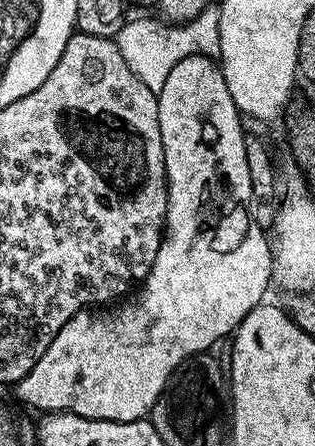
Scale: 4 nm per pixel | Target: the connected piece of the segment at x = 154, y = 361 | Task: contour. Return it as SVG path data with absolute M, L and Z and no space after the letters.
M188 57L175 63L171 75L167 75L167 83L163 83L163 91L157 94L159 107L159 131L163 139L163 155L165 156L165 179L169 182L169 206L165 212L165 231L161 246L155 255L155 263L145 276L143 284L136 290L137 297L130 296L112 307L87 308L76 313L51 339L51 347L43 351L39 363L31 367L29 374L22 381L16 382L17 397L25 405L33 409L42 409L42 414L74 413L80 417L90 417L96 421L139 421L152 410L153 404L165 390L165 384L188 357L212 350L216 341L230 336L241 324L246 315L257 305L266 300L265 292L273 281L273 250L266 230L259 227L253 218L253 196L251 195L251 174L247 172L247 151L245 150L246 130L241 130L243 115L235 107L235 99L231 99L231 91L227 91L227 79L223 79L220 64L211 57Z

